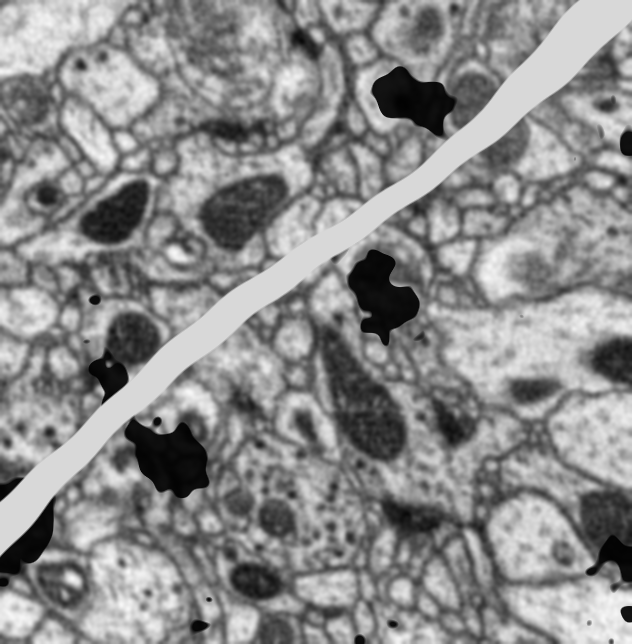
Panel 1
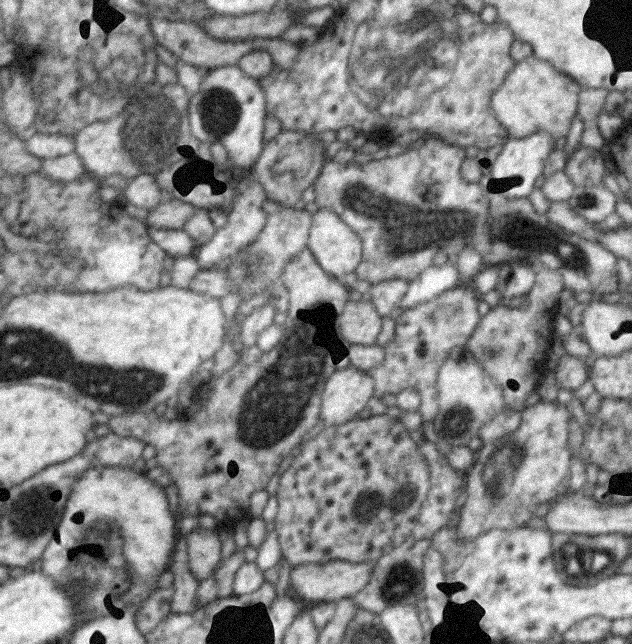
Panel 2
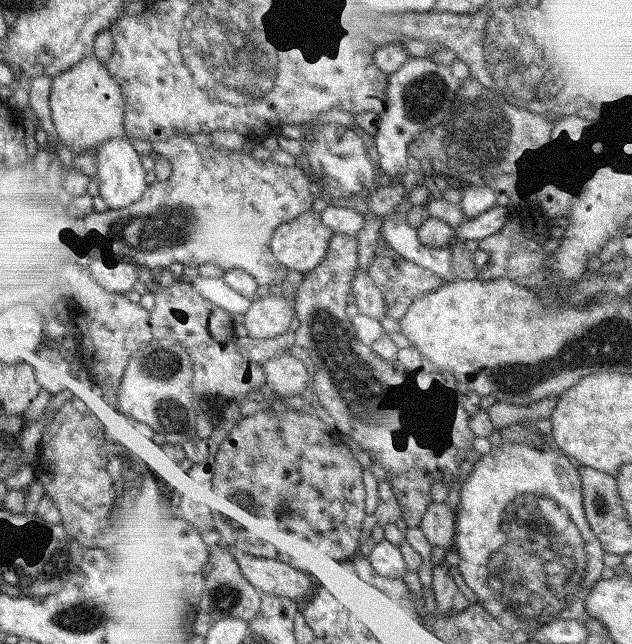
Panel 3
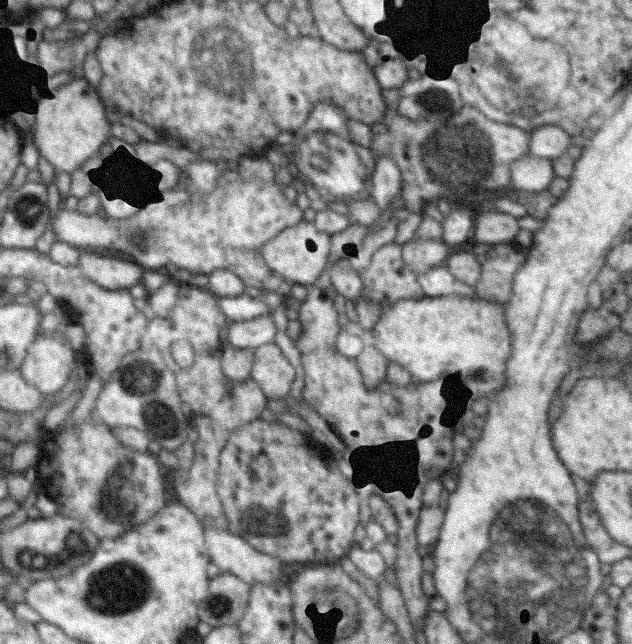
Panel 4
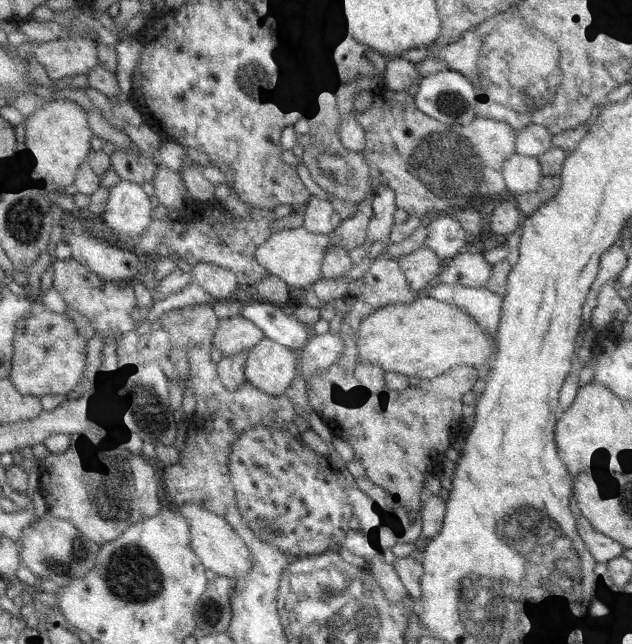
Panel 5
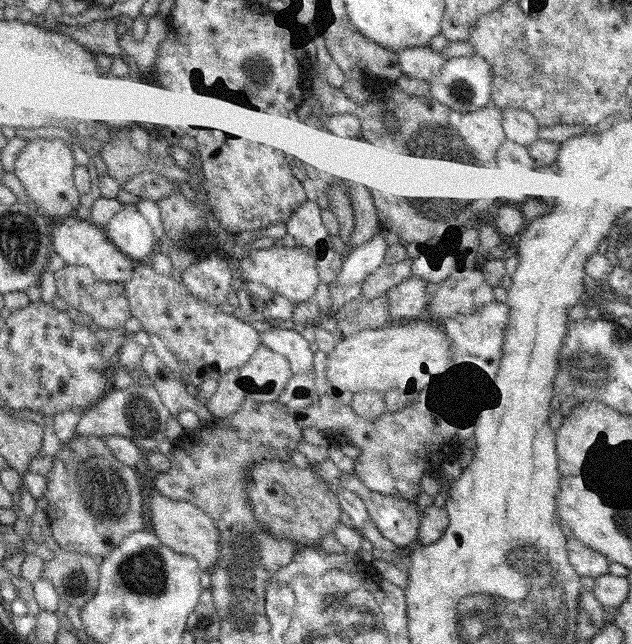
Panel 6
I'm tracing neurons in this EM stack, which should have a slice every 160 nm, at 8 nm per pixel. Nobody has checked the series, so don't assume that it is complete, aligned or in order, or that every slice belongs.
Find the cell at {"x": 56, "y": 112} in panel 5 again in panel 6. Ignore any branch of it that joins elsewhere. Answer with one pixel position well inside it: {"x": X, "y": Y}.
{"x": 46, "y": 167}

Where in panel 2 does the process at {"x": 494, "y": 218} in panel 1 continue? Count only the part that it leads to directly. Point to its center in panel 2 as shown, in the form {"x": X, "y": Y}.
{"x": 172, "y": 216}

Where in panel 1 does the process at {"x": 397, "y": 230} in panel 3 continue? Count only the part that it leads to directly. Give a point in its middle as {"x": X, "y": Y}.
{"x": 371, "y": 182}

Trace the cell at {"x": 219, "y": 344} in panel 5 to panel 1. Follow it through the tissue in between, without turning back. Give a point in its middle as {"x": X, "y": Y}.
{"x": 295, "y": 337}

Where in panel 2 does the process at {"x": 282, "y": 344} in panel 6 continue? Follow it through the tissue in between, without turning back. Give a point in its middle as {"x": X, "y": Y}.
{"x": 427, "y": 285}

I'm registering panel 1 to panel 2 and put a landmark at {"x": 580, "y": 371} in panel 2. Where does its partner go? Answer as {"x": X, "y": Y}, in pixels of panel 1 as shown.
{"x": 45, "y": 364}

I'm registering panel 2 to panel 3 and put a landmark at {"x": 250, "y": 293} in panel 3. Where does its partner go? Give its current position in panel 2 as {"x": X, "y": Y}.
{"x": 386, "y": 300}

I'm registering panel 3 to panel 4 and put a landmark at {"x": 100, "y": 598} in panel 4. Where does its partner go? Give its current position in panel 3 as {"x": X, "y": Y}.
{"x": 89, "y": 613}

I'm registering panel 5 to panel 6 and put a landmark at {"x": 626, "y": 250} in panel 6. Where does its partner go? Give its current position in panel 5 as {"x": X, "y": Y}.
{"x": 627, "y": 241}

